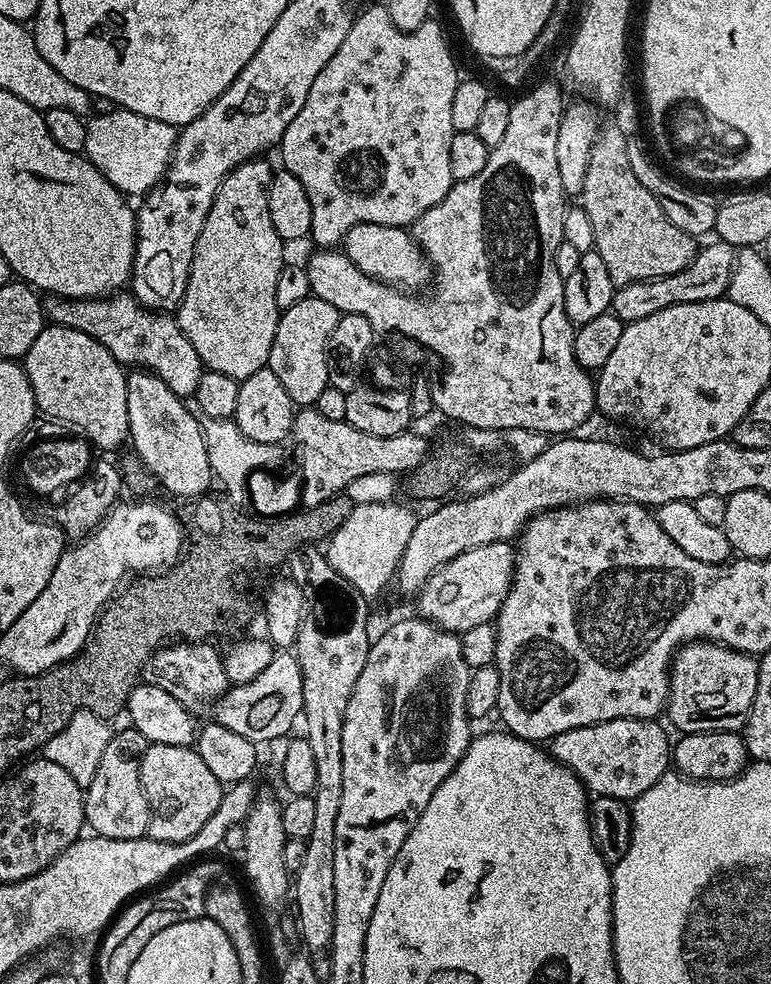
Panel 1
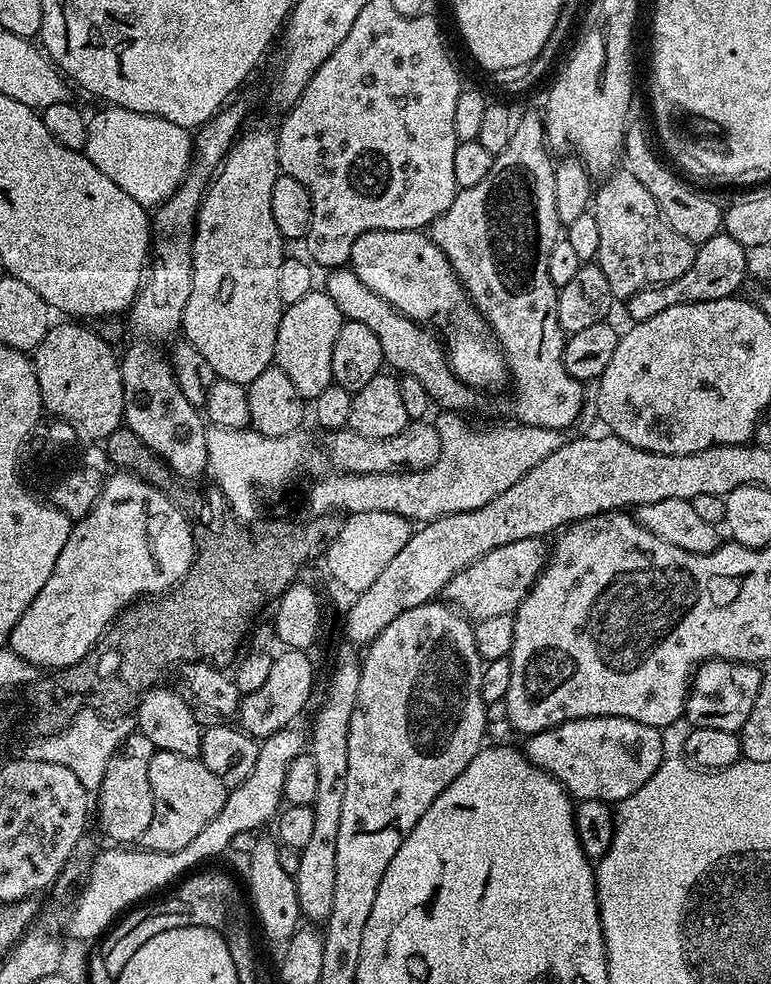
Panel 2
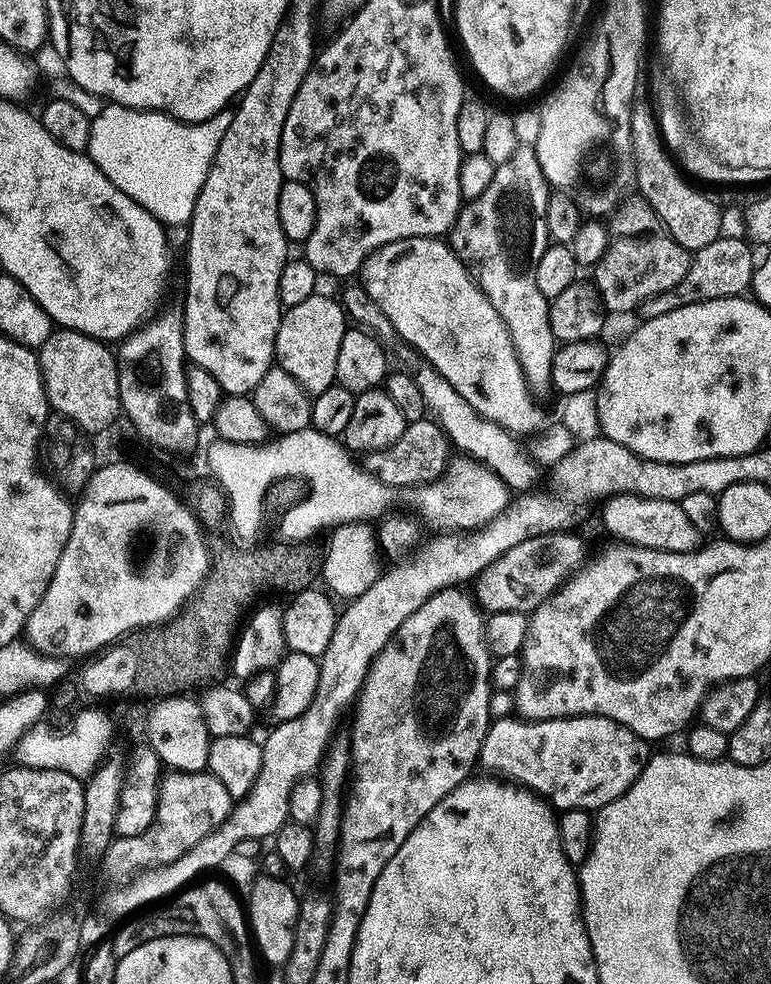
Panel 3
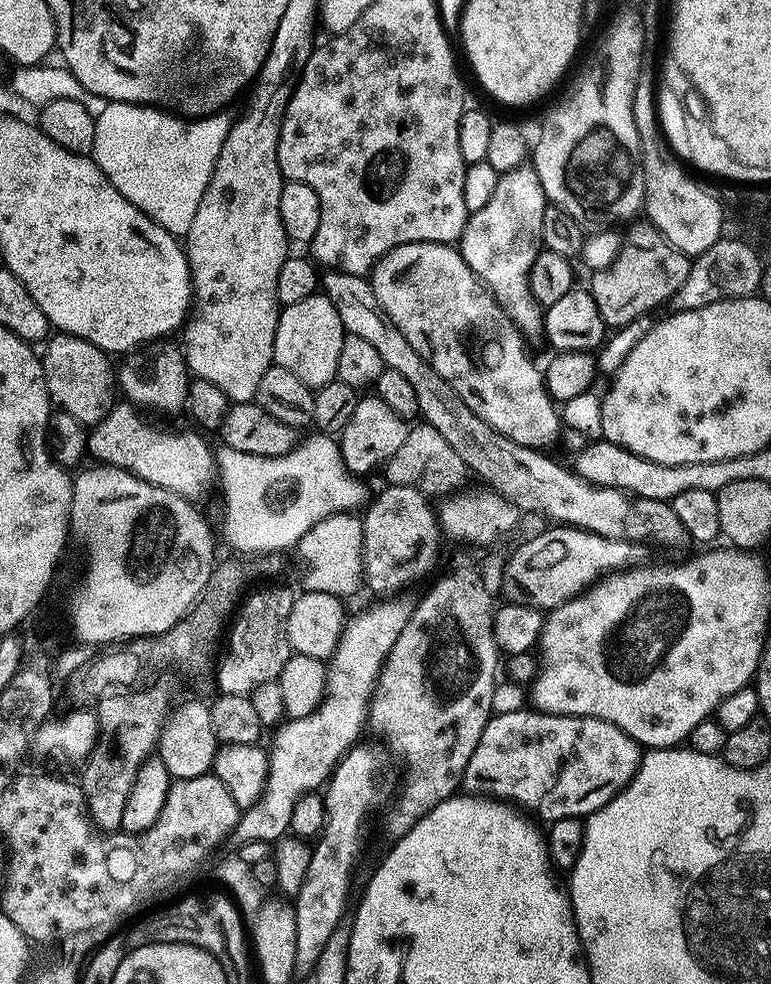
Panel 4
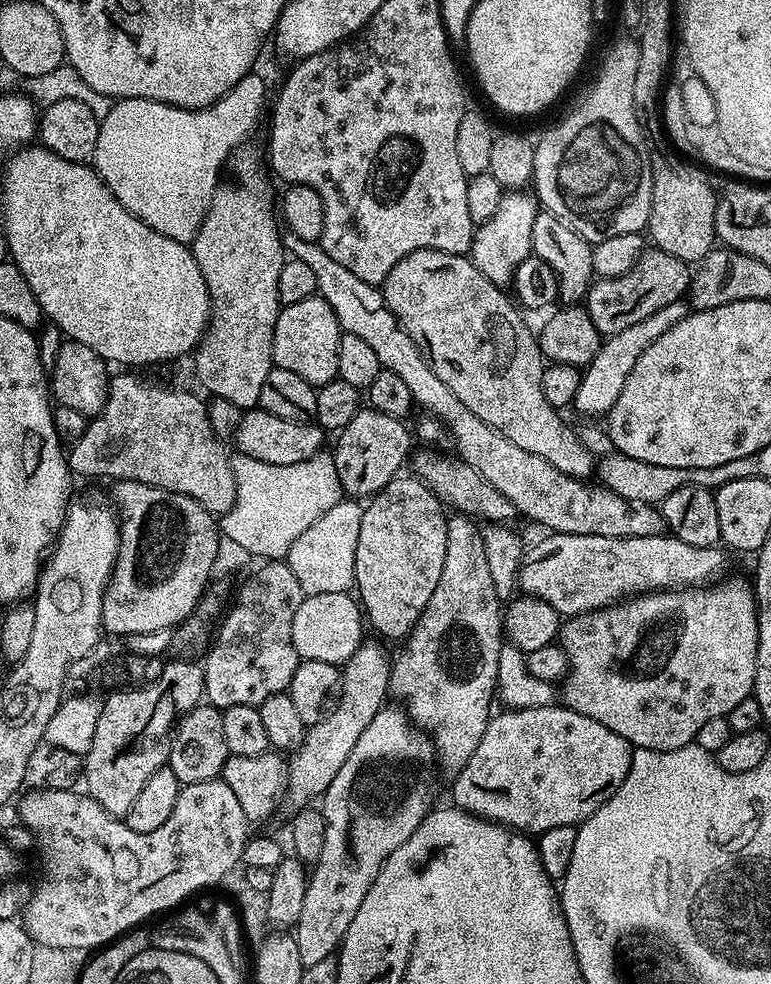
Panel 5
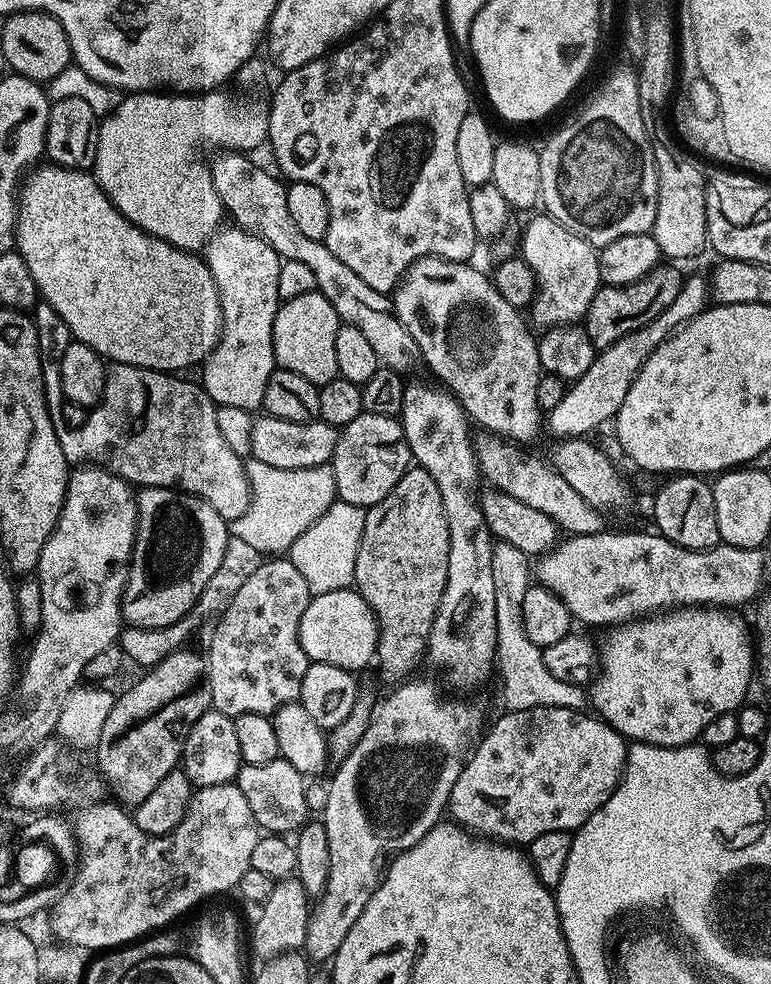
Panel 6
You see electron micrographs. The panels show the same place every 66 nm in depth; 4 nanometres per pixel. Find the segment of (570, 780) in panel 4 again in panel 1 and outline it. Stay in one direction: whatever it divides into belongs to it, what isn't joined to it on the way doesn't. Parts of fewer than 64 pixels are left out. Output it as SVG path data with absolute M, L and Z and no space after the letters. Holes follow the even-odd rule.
M618 718L582 726L578 730L566 730L566 734L558 734L550 742L550 754L556 763L565 764L593 797L609 796L625 802L634 801L646 794L646 790L650 790L650 786L654 786L654 782L658 782L658 778L669 771L672 749L673 745L670 740L668 744L668 736L660 722L638 718Z

